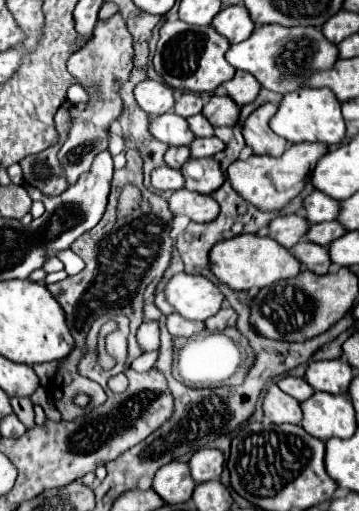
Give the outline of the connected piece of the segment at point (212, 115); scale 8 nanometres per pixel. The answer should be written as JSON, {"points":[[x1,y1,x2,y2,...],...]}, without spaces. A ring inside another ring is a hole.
{"points":[[213,94,203,106,203,116,213,126,233,126,239,120,239,106,233,106,233,100,229,96]]}

